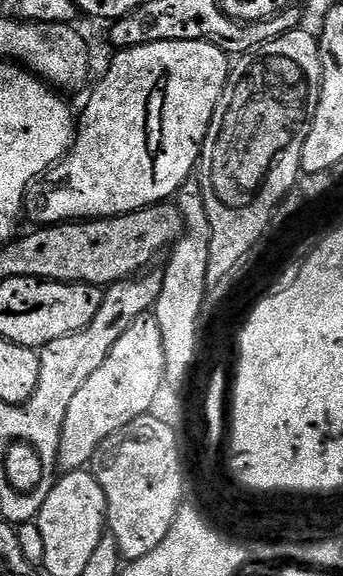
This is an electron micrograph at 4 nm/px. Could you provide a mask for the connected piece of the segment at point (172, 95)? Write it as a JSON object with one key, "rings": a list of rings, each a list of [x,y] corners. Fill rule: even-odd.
{"rings":[[[164,41],[163,43],[147,43],[143,47],[122,49],[116,54],[117,58],[109,65],[109,70],[101,77],[101,82],[93,89],[85,110],[79,113],[79,120],[75,125],[73,145],[68,153],[45,174],[37,178],[27,187],[23,213],[30,217],[37,227],[48,227],[75,221],[91,221],[106,217],[122,217],[125,213],[135,213],[149,205],[159,205],[176,198],[185,182],[194,176],[197,162],[201,160],[201,148],[207,135],[207,127],[211,123],[211,115],[215,115],[215,107],[219,107],[219,99],[225,90],[231,68],[230,54],[206,41]]]}

